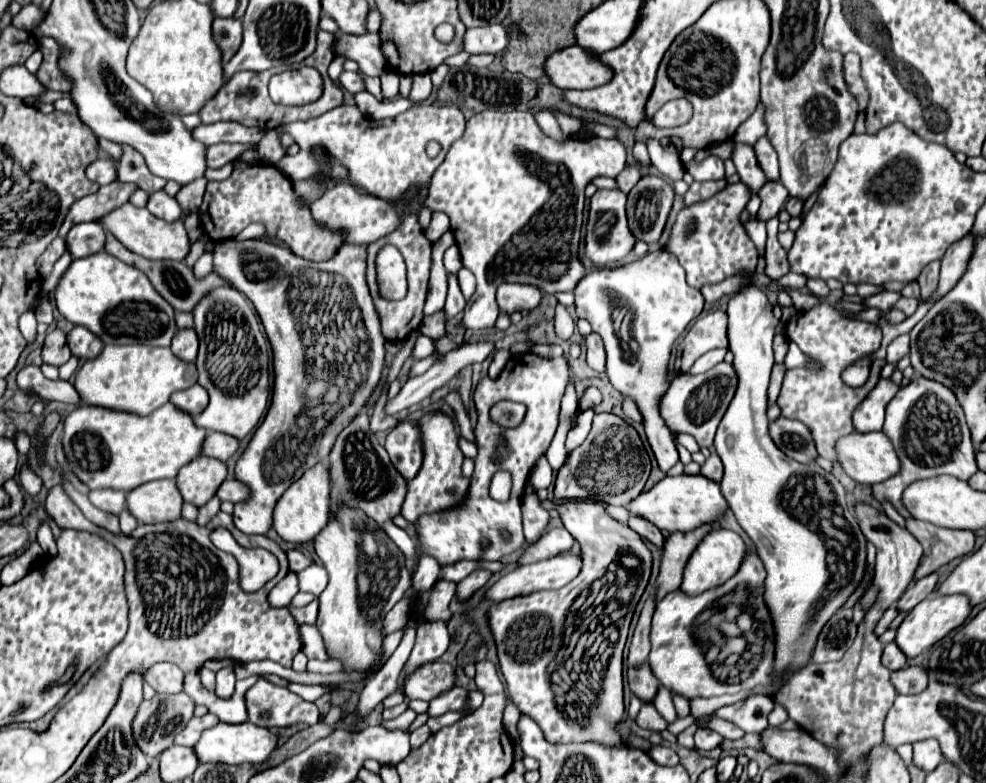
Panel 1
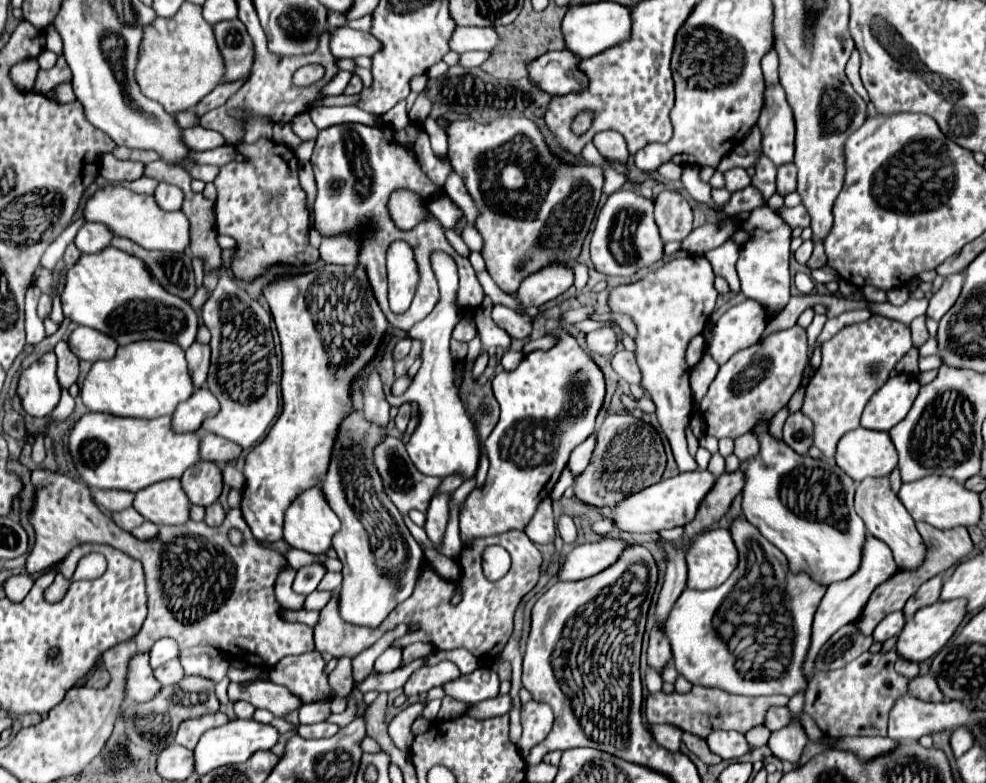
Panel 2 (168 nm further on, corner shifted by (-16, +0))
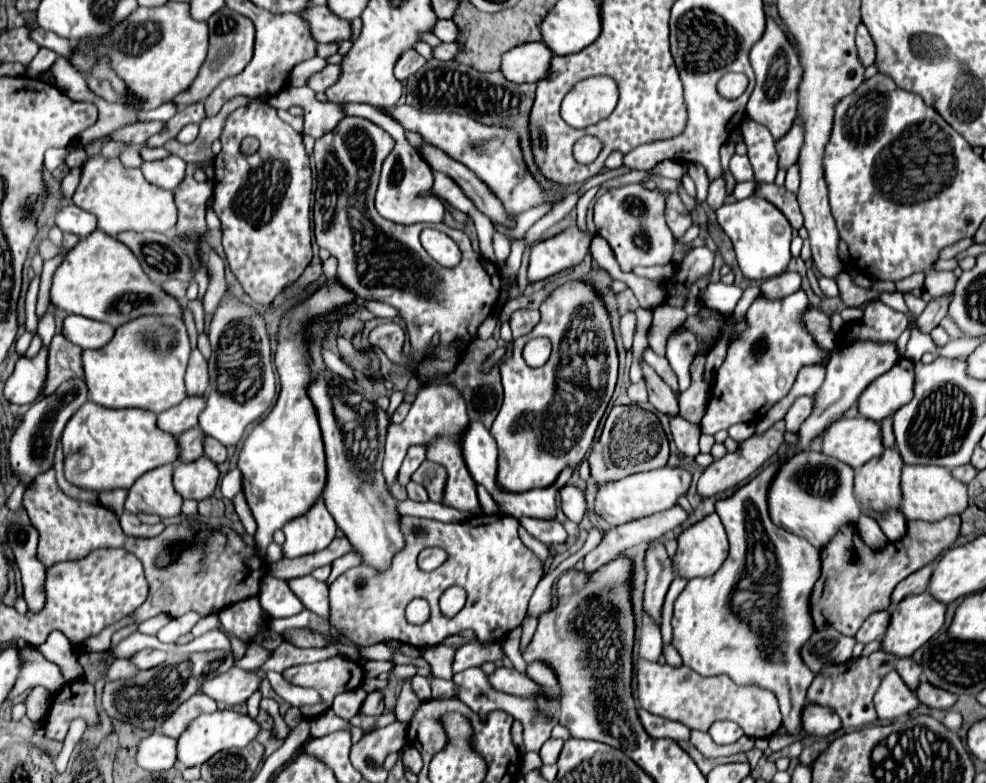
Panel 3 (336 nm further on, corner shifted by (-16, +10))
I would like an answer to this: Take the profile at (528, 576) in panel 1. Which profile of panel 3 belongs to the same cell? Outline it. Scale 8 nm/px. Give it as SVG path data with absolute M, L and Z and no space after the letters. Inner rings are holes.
M672 506L672 510L664 510L654 516L646 516L628 524L620 524L610 528L602 542L584 556L584 570L592 572L604 566L606 562L620 556L624 550L642 544L642 542L654 542L656 538L664 536L666 532L680 526L688 514L680 506Z

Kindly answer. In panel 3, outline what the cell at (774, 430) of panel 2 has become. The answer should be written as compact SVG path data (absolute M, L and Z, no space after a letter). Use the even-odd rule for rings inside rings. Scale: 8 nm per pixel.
M776 422L776 424L774 424L770 430L766 430L764 434L760 434L760 436L750 436L748 440L740 442L740 446L738 446L736 452L726 454L726 456L720 458L720 460L714 460L714 462L702 472L702 476L700 476L700 480L698 480L698 484L696 484L698 496L710 498L710 496L716 496L716 494L720 494L720 492L724 492L724 490L740 484L746 476L750 476L752 472L756 472L768 458L772 458L772 456L778 452L778 448L780 448L782 442L784 442L784 434L786 434L784 422Z

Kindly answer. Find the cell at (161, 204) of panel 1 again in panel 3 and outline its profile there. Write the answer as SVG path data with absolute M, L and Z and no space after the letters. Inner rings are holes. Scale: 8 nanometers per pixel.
M170 156L158 162L144 162L142 174L144 178L164 190L176 190L176 186L184 180L186 162L178 156Z

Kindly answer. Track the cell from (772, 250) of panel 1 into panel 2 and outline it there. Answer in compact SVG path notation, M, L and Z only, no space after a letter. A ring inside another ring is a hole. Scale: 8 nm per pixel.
M828 266L826 268L820 268L820 270L812 270L812 278L816 282L820 282L820 284L826 284L830 280L840 280L838 272L834 268L828 268Z

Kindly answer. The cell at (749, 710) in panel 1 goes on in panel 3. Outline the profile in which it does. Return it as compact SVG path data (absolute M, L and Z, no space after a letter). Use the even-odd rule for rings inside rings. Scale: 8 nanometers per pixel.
M806 704L802 710L802 732L814 734L814 736L828 736L840 728L840 718L836 712L816 706L816 704Z

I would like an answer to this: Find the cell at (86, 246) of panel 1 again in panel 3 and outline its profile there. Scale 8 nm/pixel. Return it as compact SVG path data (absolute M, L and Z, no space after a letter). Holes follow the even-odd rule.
M70 204L56 214L56 226L62 232L72 232L80 238L86 238L96 230L96 218L92 218L92 214L88 214L86 210L80 210L78 206Z

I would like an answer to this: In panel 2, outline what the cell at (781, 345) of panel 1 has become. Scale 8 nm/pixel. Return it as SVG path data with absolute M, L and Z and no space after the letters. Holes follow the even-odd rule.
M796 324L792 328L772 332L770 336L762 338L760 342L736 352L724 366L720 366L714 382L710 384L706 398L698 404L698 408L704 416L704 422L706 422L706 434L714 436L718 440L720 438L738 438L738 436L750 432L756 422L760 422L760 420L770 422L774 418L774 414L778 412L778 408L786 406L788 400L792 398L792 394L800 386L800 378L806 368L806 348L808 348L806 328Z

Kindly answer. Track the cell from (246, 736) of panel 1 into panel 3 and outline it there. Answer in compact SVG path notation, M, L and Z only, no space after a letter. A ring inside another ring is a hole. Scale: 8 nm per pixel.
M216 710L212 714L200 714L188 730L178 738L178 762L182 766L202 766L214 754L230 748L246 748L260 732L260 724L252 720L248 714L240 714L236 710Z

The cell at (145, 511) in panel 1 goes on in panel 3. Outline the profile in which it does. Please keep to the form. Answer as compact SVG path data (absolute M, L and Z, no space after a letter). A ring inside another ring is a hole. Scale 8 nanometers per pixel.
M166 464L140 476L128 490L126 510L132 514L158 514L160 518L180 516L184 498L174 490L172 474L174 466Z

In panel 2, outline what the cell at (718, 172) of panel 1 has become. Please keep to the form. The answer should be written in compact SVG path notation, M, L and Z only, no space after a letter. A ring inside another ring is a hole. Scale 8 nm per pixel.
M732 168L732 170L728 170L724 176L726 176L726 188L728 188L730 192L736 192L736 190L740 190L740 188L750 186L750 176L746 174L744 168Z

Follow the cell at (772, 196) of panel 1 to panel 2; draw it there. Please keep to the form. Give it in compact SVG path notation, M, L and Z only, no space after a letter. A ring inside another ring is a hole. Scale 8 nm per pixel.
M784 164L778 168L778 178L776 178L776 184L778 184L778 192L782 196L790 194L796 190L796 166L794 164Z

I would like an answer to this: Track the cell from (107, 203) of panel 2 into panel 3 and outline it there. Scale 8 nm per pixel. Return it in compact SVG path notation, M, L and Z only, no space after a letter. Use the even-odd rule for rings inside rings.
M100 154L88 156L82 166L82 178L72 200L78 208L94 214L98 228L110 236L116 236L124 230L170 234L176 226L178 210L174 204L174 194L152 186L150 182L146 182L140 170L124 168L118 158L104 158Z

